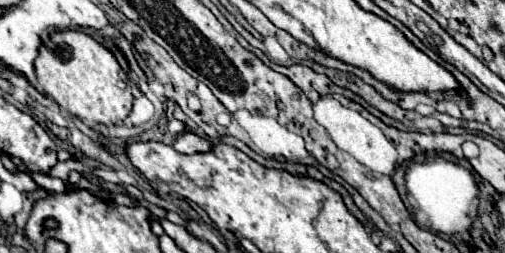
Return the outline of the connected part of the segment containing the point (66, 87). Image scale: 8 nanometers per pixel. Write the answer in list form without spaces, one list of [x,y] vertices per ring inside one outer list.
[[[57,30],[39,48],[35,70],[41,90],[57,100],[57,104],[73,116],[97,124],[115,124],[131,112],[133,94],[131,88],[123,82],[123,68],[115,56],[89,34],[79,30]]]

